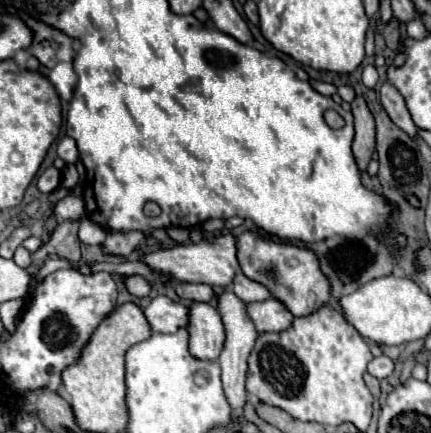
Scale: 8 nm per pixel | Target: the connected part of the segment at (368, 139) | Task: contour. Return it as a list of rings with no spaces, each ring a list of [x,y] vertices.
[[[355,97],[351,103],[351,113],[355,117],[355,139],[353,139],[353,155],[361,173],[365,173],[371,155],[375,151],[375,121],[365,105],[365,99]]]

